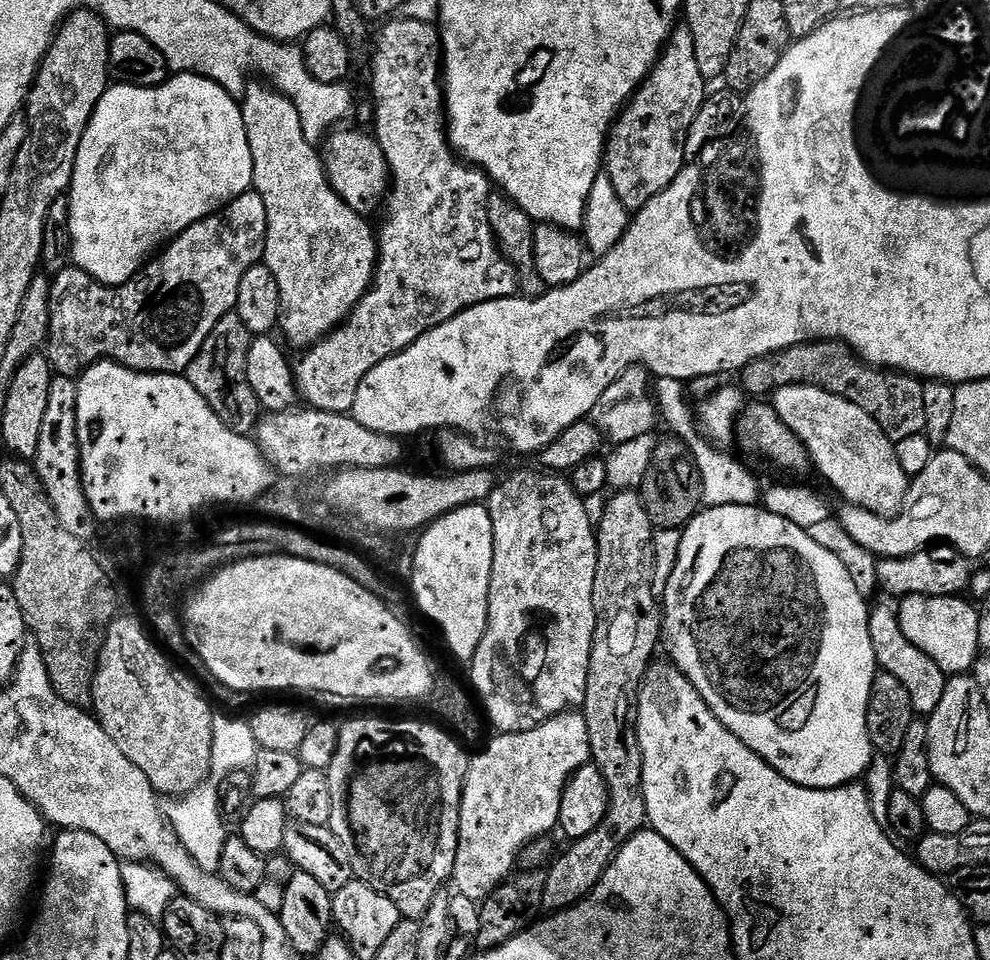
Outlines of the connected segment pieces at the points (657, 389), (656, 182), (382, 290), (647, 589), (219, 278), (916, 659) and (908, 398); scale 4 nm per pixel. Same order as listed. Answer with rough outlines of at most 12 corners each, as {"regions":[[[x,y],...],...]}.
{"regions":[[[657,376],[659,419],[690,450],[704,508],[756,506],[762,485],[698,427],[685,381]],[[677,23],[616,117],[603,171],[629,213],[686,167],[704,105]],[[437,25],[370,52],[388,217],[356,309],[294,364],[351,413],[374,366],[515,297],[487,174],[448,142]],[[639,491],[598,516],[582,715],[606,818],[547,865],[572,908],[648,824],[636,733],[662,644]],[[249,190],[139,275],[51,277],[53,373],[187,373],[263,261]],[[891,599],[868,614],[877,665],[910,694],[913,713],[938,710],[949,677],[902,634]],[[838,340],[754,358],[739,387],[799,384],[866,410],[893,442],[926,426],[917,377],[867,364]]]}

